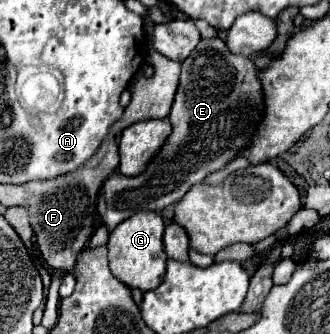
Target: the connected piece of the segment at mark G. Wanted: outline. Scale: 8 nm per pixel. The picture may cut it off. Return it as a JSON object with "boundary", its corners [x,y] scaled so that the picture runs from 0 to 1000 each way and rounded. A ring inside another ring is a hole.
{"boundary":[[[461,629],[412,635],[333,695],[327,719],[333,808],[388,862],[418,862],[430,874],[448,874],[485,856],[503,814],[503,754],[491,737],[491,695],[497,695],[497,653]]]}

